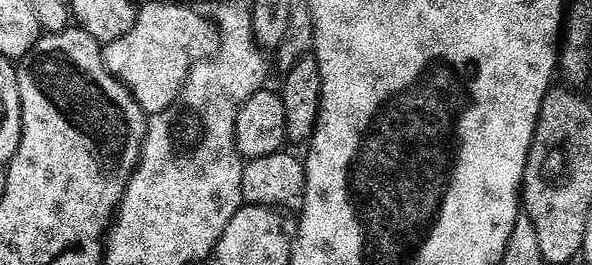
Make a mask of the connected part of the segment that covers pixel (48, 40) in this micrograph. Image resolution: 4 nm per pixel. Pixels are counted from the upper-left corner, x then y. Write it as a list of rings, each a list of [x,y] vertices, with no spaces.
[[[74,25],[74,28],[66,27],[41,36],[38,43],[39,52],[44,55],[63,55],[73,68],[79,70],[85,77],[93,81],[108,97],[112,105],[121,113],[121,120],[125,130],[124,151],[121,157],[121,168],[133,172],[138,166],[140,155],[147,135],[148,114],[143,107],[134,99],[134,95],[104,66],[102,43],[96,37],[90,35],[82,27]]]

